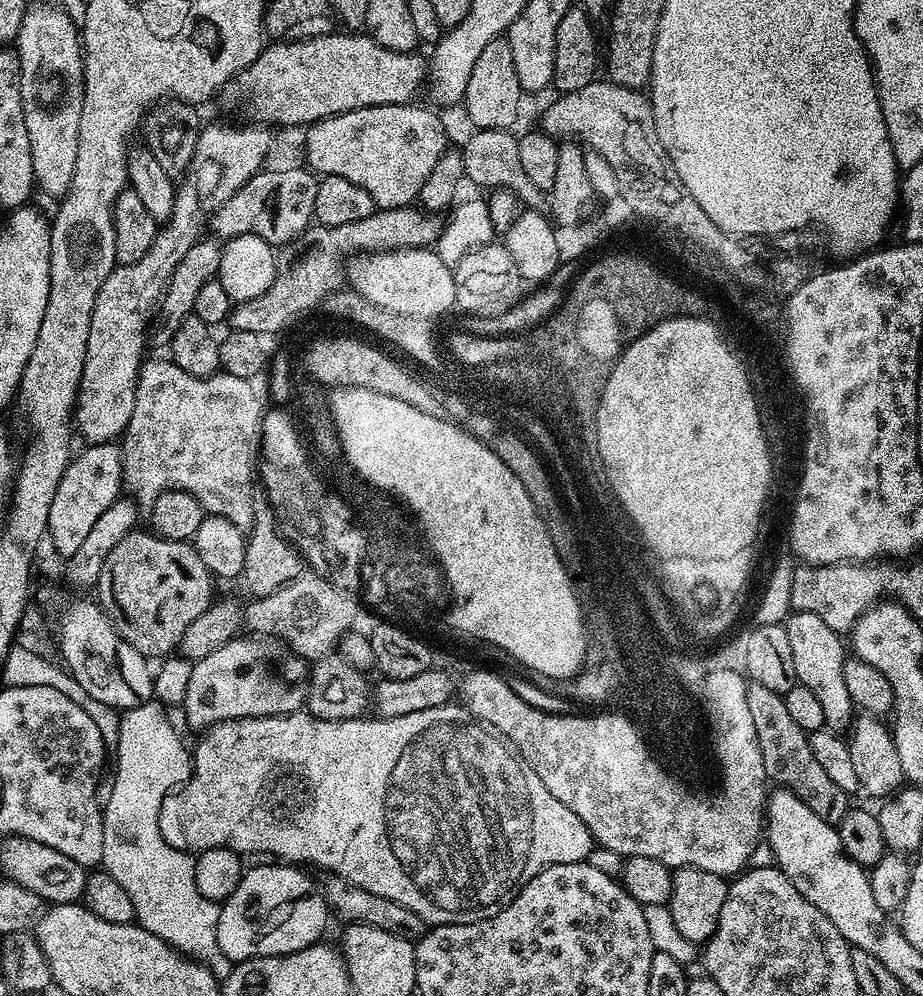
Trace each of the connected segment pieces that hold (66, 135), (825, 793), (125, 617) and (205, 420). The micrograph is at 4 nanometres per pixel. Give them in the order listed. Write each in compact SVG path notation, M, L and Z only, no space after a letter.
M33 3L27 9L14 39L14 51L20 62L22 110L26 134L30 134L30 154L36 183L39 191L44 191L48 196L62 198L70 190L70 178L74 178L74 162L78 159L78 122L82 118L84 101L84 57L77 21L75 24L63 7L55 6Z
M749 683L746 702L750 702L750 714L754 721L754 730L758 733L758 746L762 746L762 762L766 766L769 781L773 785L789 788L795 796L802 798L808 803L810 810L814 810L814 814L822 818L822 822L839 826L850 807L849 793L844 792L842 786L837 786L826 774L826 770L822 770L822 765L814 756L814 750L808 741L809 733L804 732L802 726L798 726L798 722L794 722L794 717L787 712L783 695L774 690L766 690L766 686L761 684Z
M133 530L129 536L122 538L118 542L118 546L114 546L114 550L110 550L110 554L106 554L106 560L102 562L102 572L99 580L94 585L94 592L97 592L98 603L103 608L104 613L108 615L112 621L113 628L126 642L130 642L130 646L134 646L134 650L138 650L145 658L153 658L152 656L160 656L159 658L167 657L173 653L180 645L182 634L186 634L186 626L190 626L190 622L194 622L194 618L198 618L198 614L202 614L214 602L212 596L212 583L214 577L210 570L206 570L206 562L202 562L202 558L198 558L198 550L193 548L191 543L186 540L164 540L161 536L153 534L151 531Z
M181 370L180 392L212 392L212 416L208 416L208 412L204 412L204 416L196 416L196 404L188 404L188 400L184 400L184 408L180 408L180 404L172 404L172 400L164 400L164 396L160 396L160 400L144 400L144 396L134 394L134 412L130 414L130 422L120 444L123 487L128 489L137 484L140 489L134 493L135 499L148 510L163 492L189 492L198 498L205 513L226 518L245 530L251 528L256 517L254 494L258 488L256 484L252 485L252 479L255 481L258 476L262 415L260 400L252 387L253 381L227 374L202 377Z

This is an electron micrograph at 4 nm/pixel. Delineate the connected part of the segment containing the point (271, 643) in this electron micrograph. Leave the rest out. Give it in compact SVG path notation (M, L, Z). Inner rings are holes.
M244 634L235 640L218 646L206 658L195 661L184 684L184 716L192 728L207 729L224 720L237 720L243 716L288 716L305 707L308 698L309 661L288 647L277 636Z

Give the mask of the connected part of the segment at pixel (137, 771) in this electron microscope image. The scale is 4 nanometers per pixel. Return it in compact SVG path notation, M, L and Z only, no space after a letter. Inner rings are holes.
M153 698L147 700L142 706L134 706L127 709L120 717L120 737L118 738L118 746L114 750L116 756L116 777L112 780L112 789L108 792L108 801L105 799L102 804L102 811L104 814L104 829L102 830L102 858L100 864L103 871L110 874L110 878L114 878L114 882L118 882L118 886L122 886L122 890L126 890L126 894L130 894L130 902L134 902L134 910L136 911L135 923L139 924L141 928L150 930L150 934L154 934L158 938L162 938L162 942L166 942L171 948L176 949L177 952L183 952L184 955L192 957L199 964L204 964L212 973L218 977L223 978L229 976L234 967L233 961L226 958L226 954L222 954L222 946L218 946L218 918L220 917L221 905L217 903L211 896L204 896L198 890L196 885L196 862L193 853L183 852L175 849L162 838L158 828L158 812L159 807L162 806L162 800L166 798L169 792L186 784L189 778L192 777L192 753L189 745L184 745L182 737L176 733L176 728L172 725L172 720L168 717L168 712L158 702L159 699Z

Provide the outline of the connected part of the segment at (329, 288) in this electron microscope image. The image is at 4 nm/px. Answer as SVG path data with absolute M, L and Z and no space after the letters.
M419 206L381 208L374 211L369 217L362 218L361 221L336 227L309 226L297 240L292 241L283 249L284 256L282 252L282 259L277 263L276 277L270 290L266 290L266 294L253 300L241 300L233 307L230 313L231 327L237 332L250 330L262 337L267 337L268 332L280 332L283 328L290 327L299 316L306 315L311 308L316 308L319 304L321 307L327 301L329 294L337 291L345 283L346 261L353 254L387 252L397 248L426 248L435 245L444 226L445 221L439 215Z

